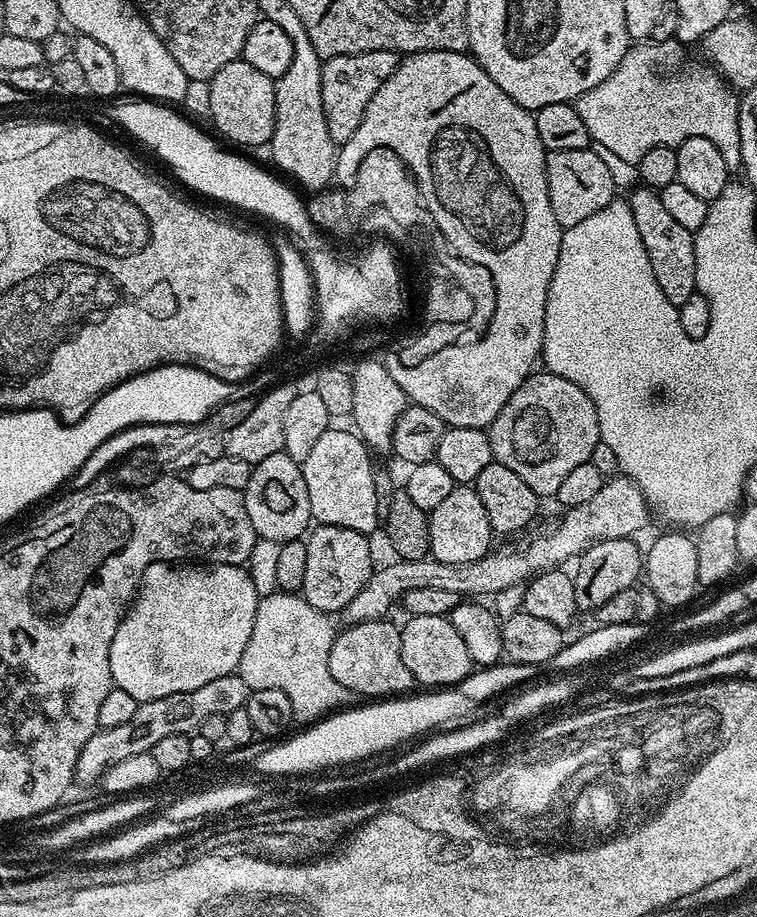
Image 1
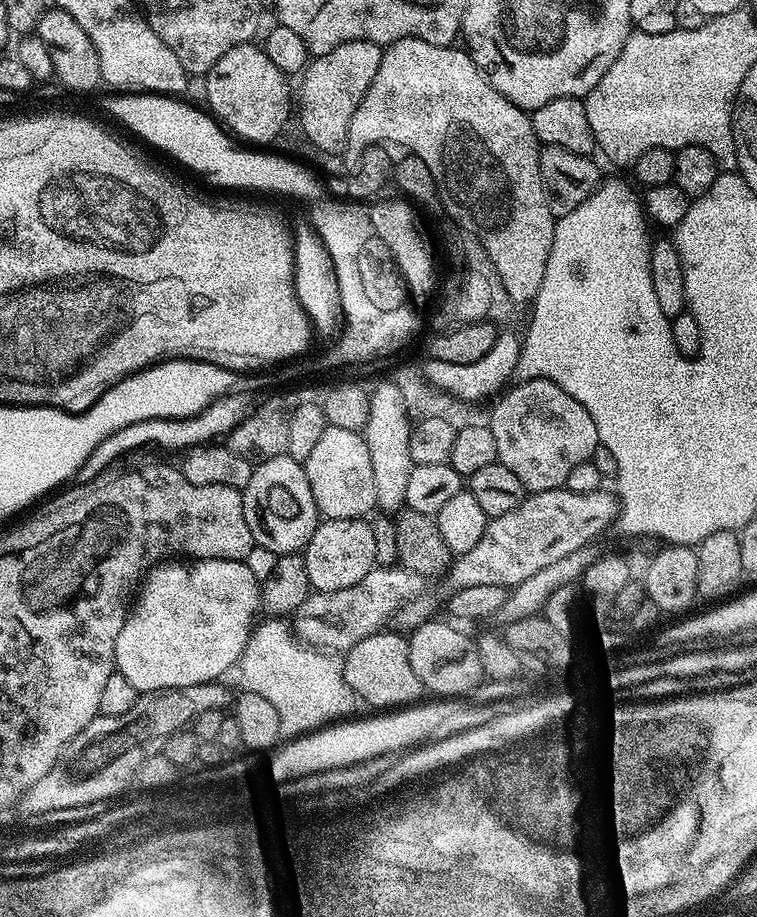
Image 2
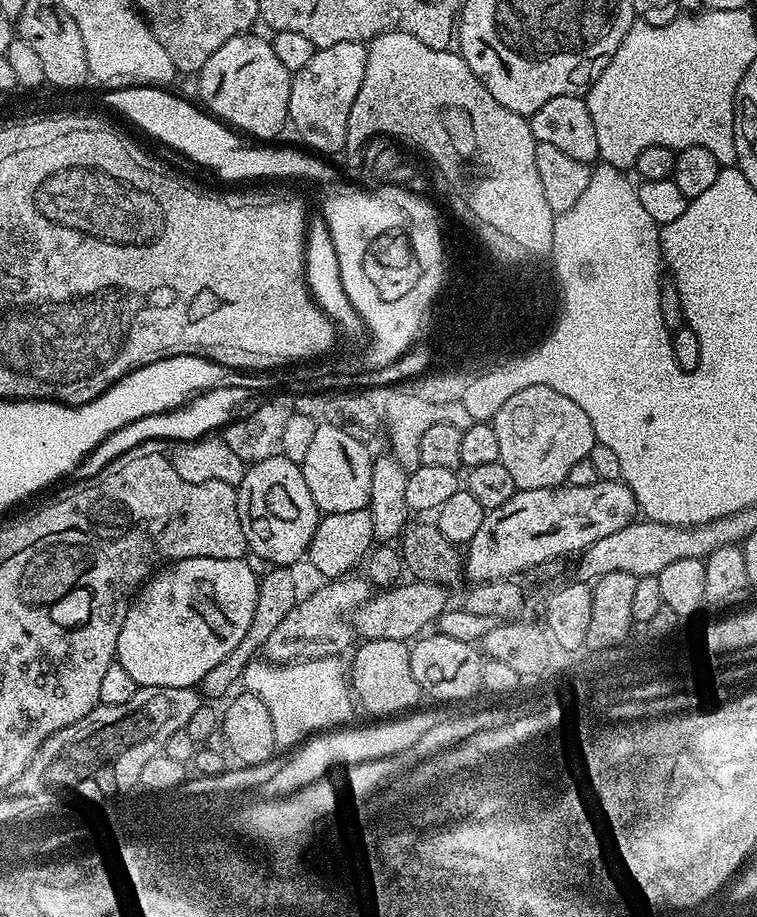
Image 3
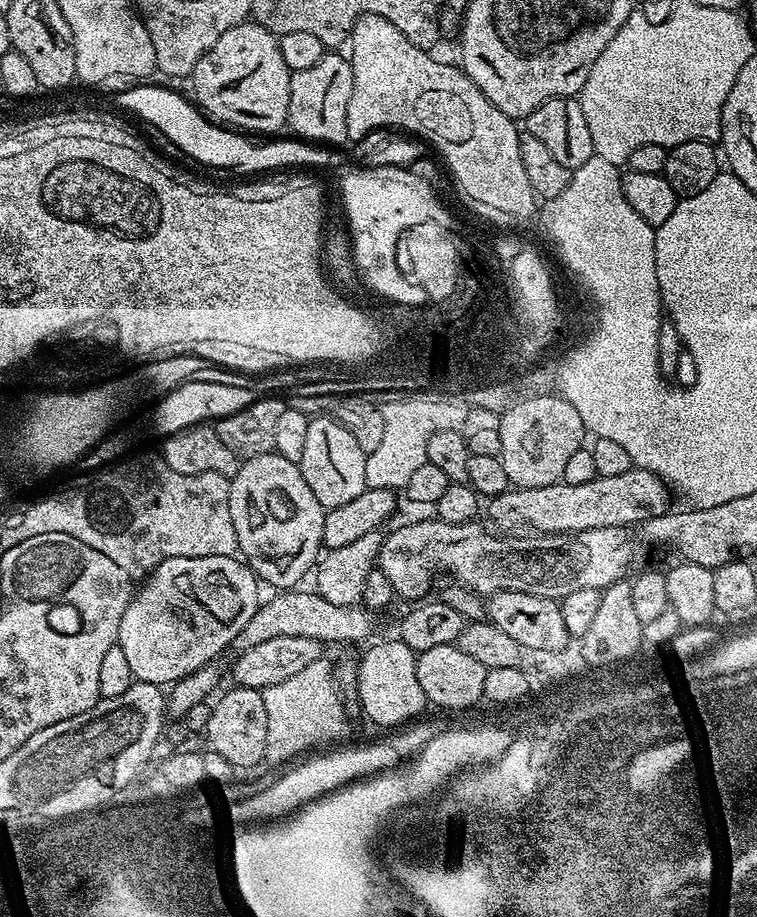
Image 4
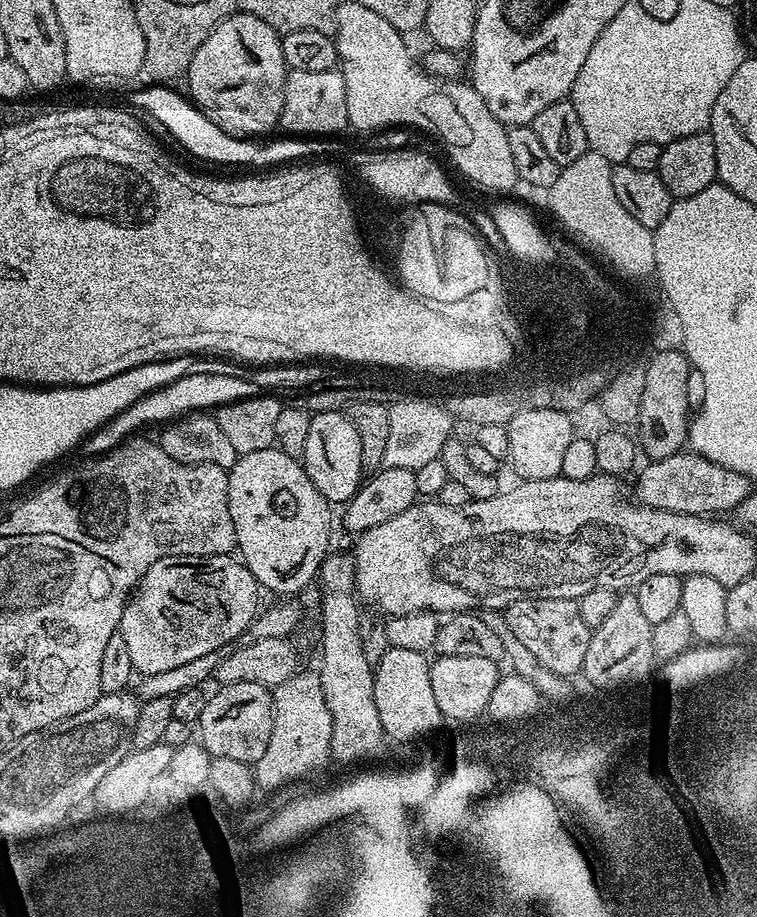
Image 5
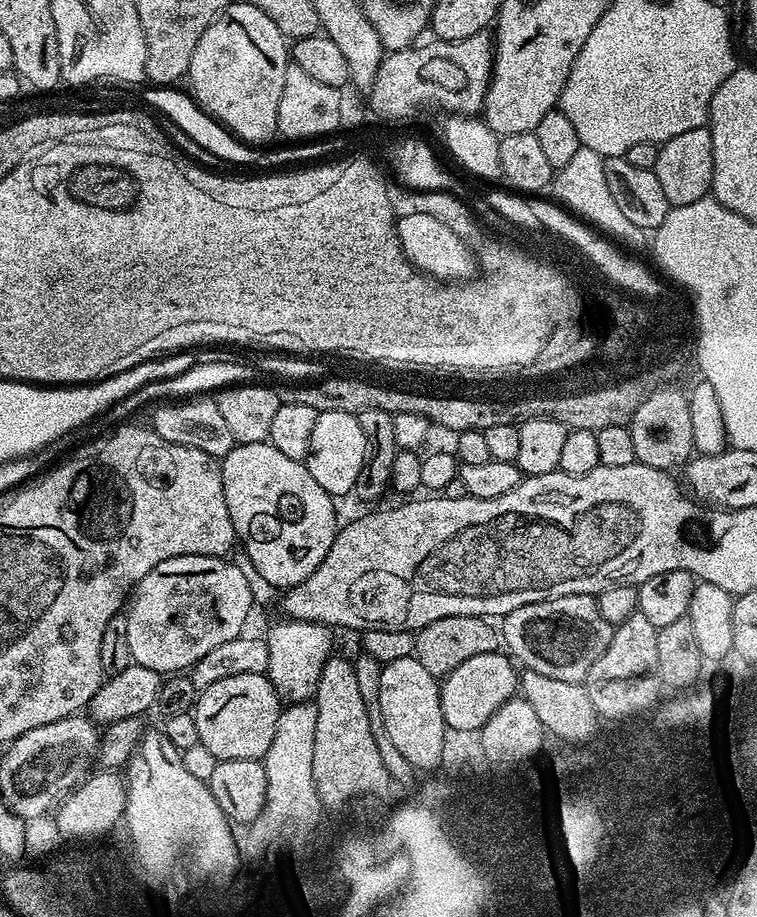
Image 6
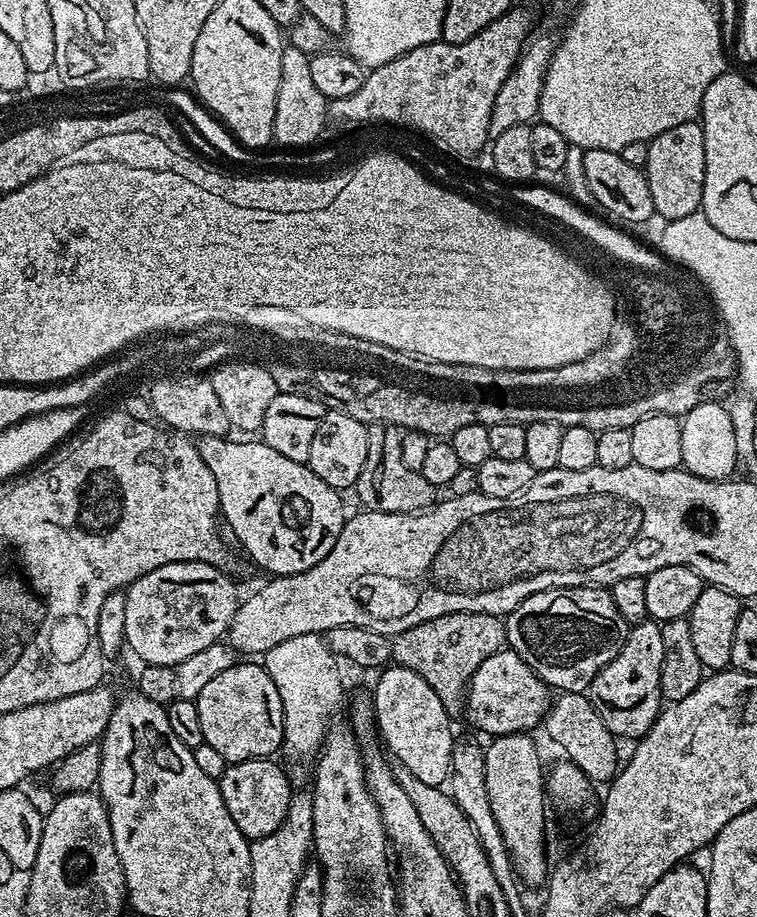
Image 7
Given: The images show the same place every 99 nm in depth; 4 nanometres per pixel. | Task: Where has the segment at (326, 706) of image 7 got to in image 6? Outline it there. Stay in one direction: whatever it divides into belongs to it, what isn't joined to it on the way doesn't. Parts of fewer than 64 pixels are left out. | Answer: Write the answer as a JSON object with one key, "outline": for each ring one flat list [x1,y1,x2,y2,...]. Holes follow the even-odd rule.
{"outline":[[285,619,274,625,268,636,268,671,266,673,276,693,287,703,309,701,316,693,317,682,329,657,333,655,332,634,329,625]]}

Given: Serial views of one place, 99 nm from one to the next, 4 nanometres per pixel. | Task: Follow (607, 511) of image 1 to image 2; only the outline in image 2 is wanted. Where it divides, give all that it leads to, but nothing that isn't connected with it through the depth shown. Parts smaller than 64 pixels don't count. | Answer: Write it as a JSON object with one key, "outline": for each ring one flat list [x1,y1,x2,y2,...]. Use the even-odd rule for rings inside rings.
{"outline":[[377,566,354,586,333,592,313,591,294,613,294,628,305,643,332,654,343,654,370,634,381,631,384,624,403,604,416,600,424,592,426,576,403,566]]}

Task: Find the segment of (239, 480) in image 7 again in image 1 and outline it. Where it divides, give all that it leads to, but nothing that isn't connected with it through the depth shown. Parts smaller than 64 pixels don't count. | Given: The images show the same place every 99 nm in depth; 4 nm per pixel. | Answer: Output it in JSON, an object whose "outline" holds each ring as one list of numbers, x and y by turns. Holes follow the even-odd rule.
{"outline":[[285,452,270,454,270,458,262,458,262,462,255,464,242,495,246,514,250,514,250,522,259,538,272,539,282,545,287,540,301,539,313,523,304,469]]}

